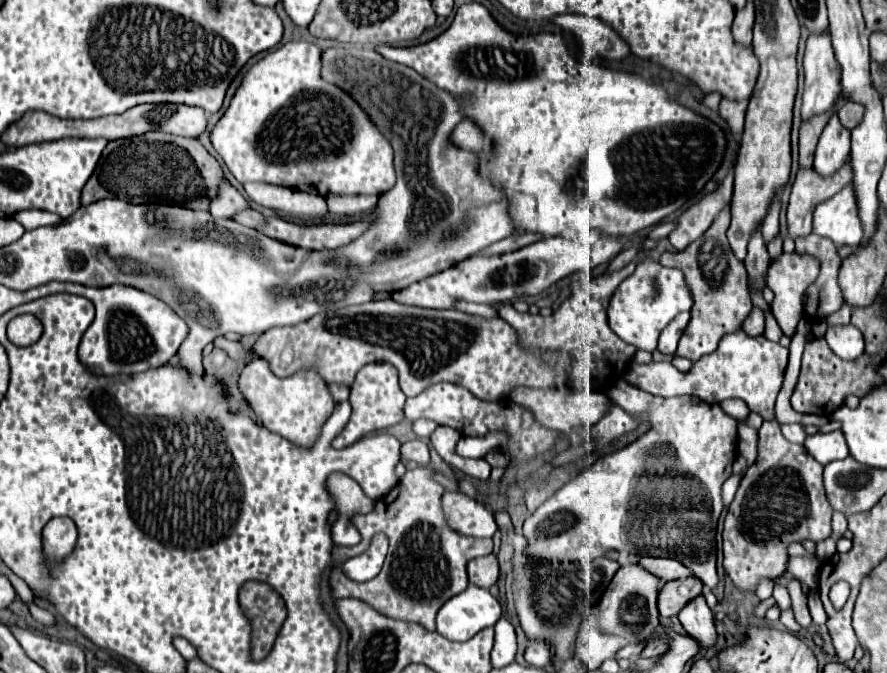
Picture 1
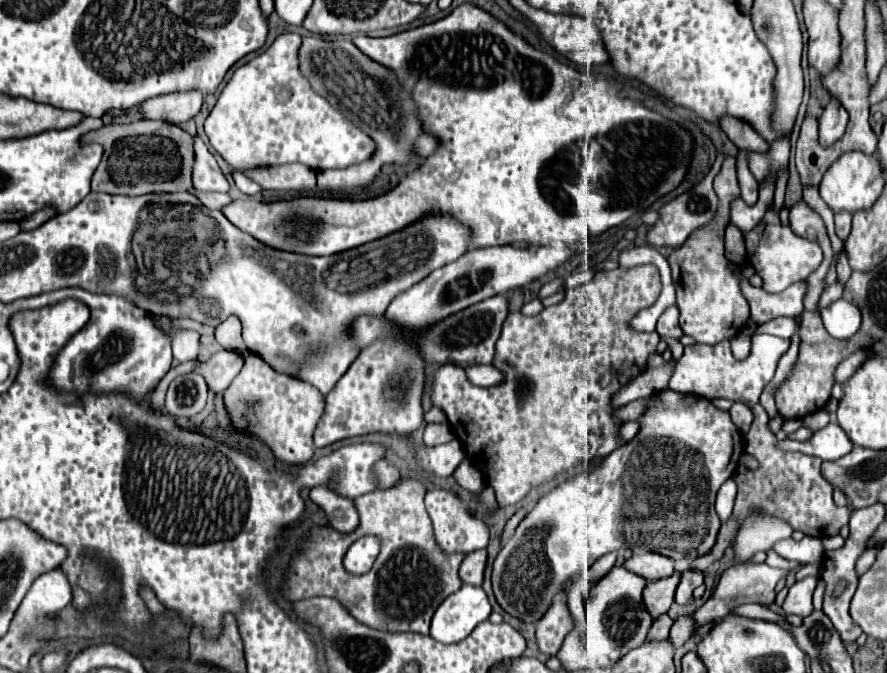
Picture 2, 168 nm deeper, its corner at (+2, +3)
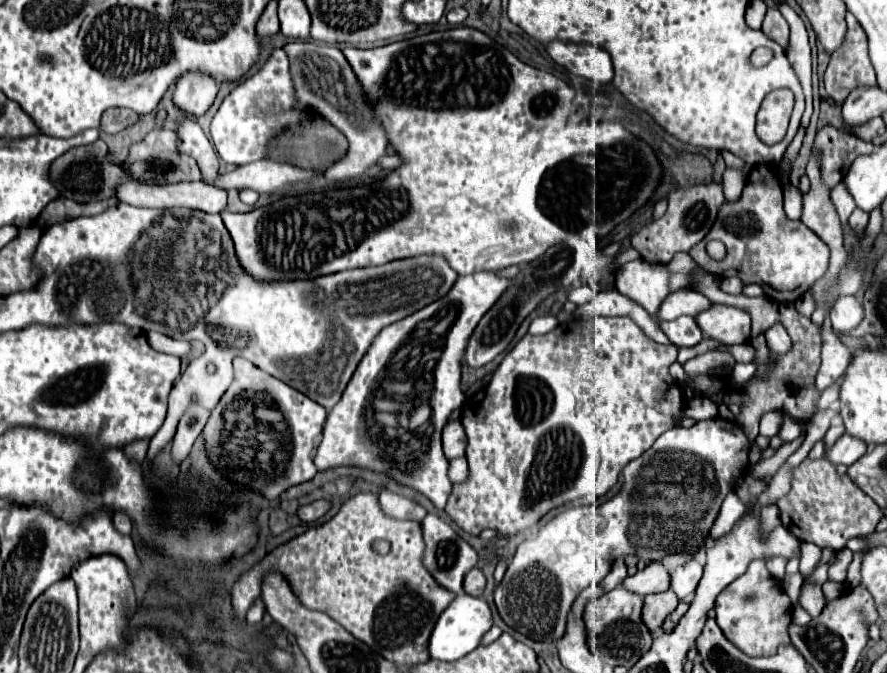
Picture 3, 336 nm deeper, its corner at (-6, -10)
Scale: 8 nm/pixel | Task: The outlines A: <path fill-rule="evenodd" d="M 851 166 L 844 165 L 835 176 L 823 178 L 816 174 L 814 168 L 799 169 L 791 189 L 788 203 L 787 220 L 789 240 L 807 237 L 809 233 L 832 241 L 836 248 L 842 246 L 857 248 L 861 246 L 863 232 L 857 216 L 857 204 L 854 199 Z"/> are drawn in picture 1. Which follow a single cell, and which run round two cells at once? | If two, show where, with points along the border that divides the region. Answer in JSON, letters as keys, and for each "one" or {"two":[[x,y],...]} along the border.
{"A":{"two":[[850,184],[846,184],[814,210],[811,231]]}}

